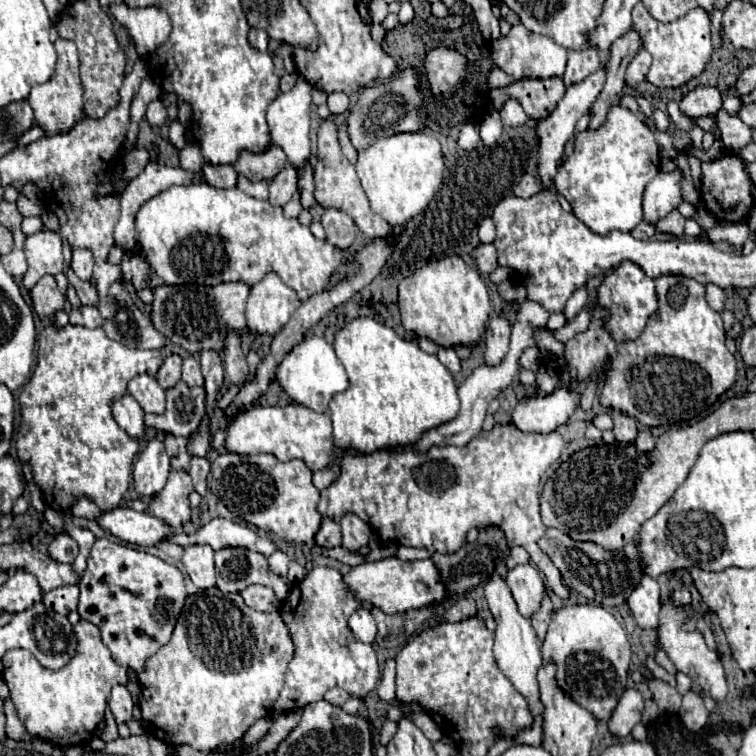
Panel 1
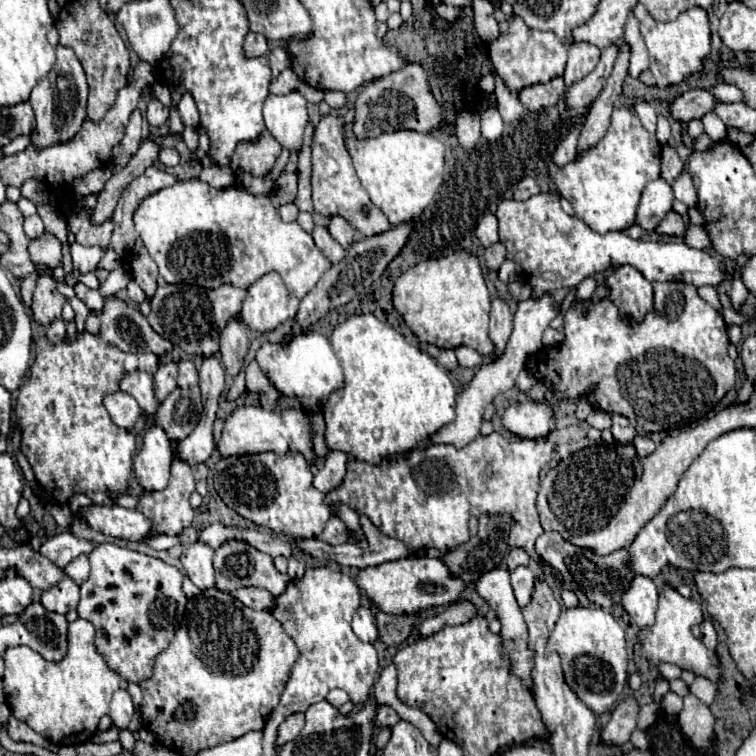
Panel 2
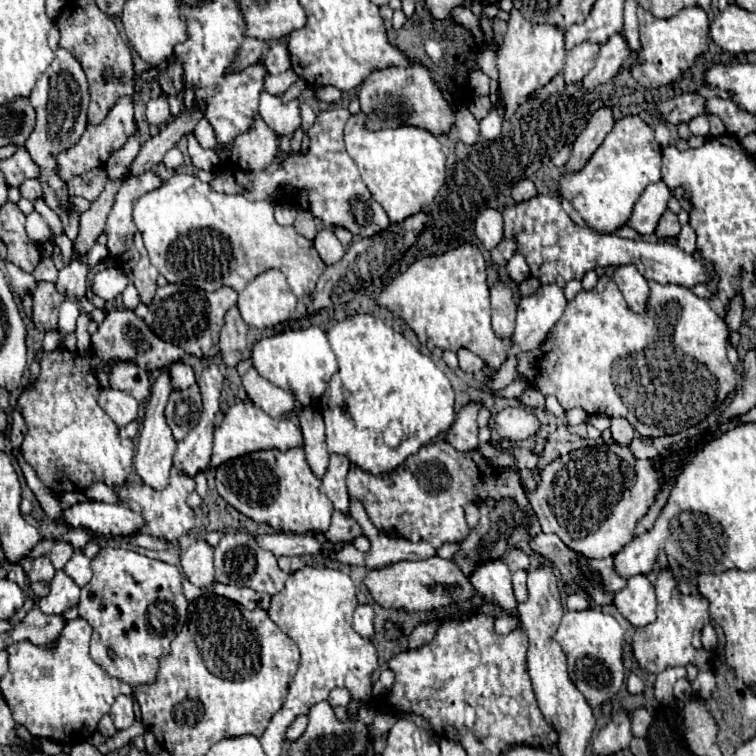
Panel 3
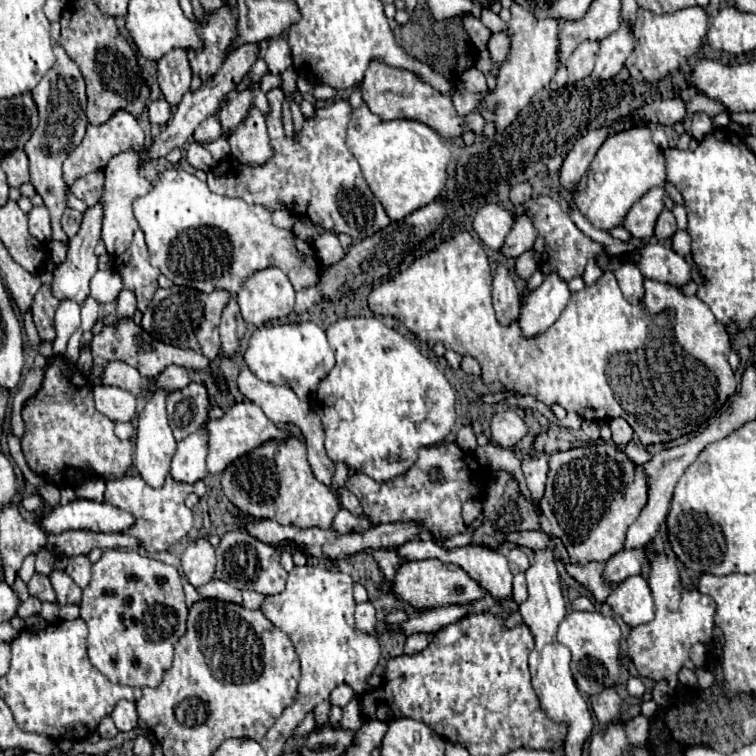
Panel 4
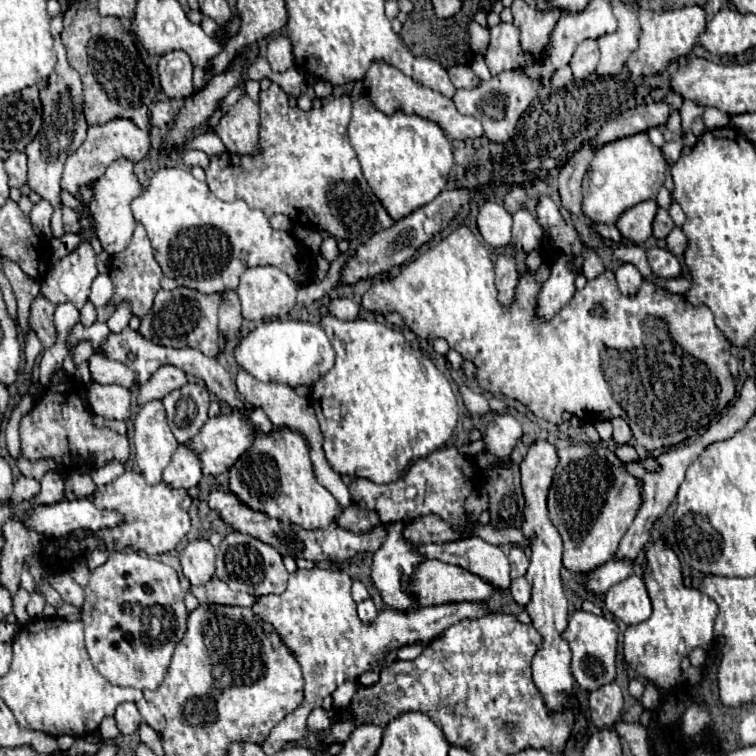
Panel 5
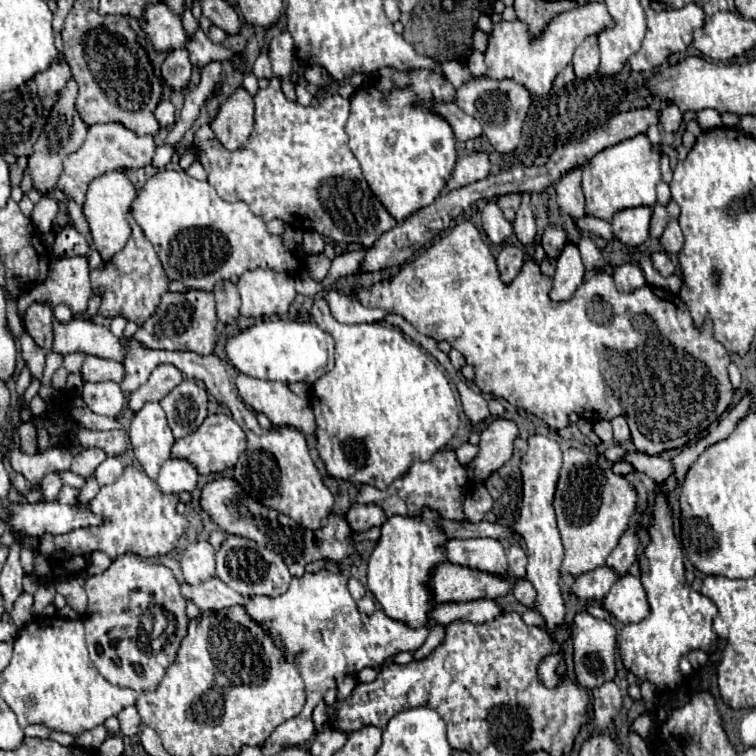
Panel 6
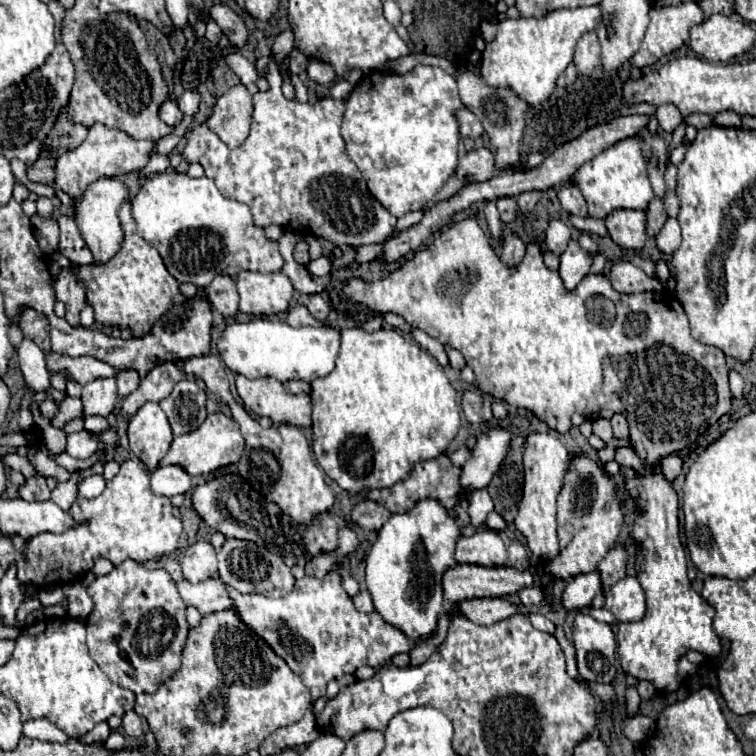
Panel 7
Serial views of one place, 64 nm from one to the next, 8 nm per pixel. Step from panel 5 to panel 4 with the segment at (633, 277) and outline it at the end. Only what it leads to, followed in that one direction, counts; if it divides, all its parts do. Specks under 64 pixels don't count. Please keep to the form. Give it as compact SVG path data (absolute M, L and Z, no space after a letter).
M622 264L616 272L616 280L618 280L618 286L624 294L624 298L630 302L630 304L640 304L642 296L644 296L644 276L640 274L640 270L636 268L636 264Z

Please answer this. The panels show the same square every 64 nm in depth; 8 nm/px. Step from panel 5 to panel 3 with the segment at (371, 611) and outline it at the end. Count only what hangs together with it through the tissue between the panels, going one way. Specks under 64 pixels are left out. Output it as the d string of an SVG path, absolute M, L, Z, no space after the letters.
M370 604L358 606L356 612L354 612L354 630L356 630L362 638L372 640L372 638L374 638L372 620L374 620L374 610L372 610L372 606L370 606Z

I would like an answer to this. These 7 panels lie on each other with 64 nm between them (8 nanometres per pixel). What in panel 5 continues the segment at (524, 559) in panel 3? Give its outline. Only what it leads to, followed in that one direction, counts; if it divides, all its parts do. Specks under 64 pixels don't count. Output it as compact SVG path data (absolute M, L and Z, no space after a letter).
M512 546L510 554L508 554L508 560L510 560L510 568L512 568L512 578L526 574L528 558L526 558L526 554L524 554L524 550L520 546Z

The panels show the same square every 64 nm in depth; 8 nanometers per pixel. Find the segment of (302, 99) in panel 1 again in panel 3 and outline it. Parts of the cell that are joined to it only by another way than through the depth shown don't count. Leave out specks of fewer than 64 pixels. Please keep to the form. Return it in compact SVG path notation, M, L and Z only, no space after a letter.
M264 91L264 96L260 98L260 116L266 126L276 132L276 136L292 138L302 124L300 100L294 98L290 102L284 102L282 98Z

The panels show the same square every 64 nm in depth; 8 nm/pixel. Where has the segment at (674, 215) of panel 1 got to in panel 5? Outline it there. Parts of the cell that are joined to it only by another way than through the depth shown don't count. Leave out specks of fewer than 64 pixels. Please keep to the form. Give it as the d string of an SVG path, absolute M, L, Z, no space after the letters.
M660 208L654 218L654 238L666 238L672 232L672 228L674 228L674 222L672 222L668 210Z

